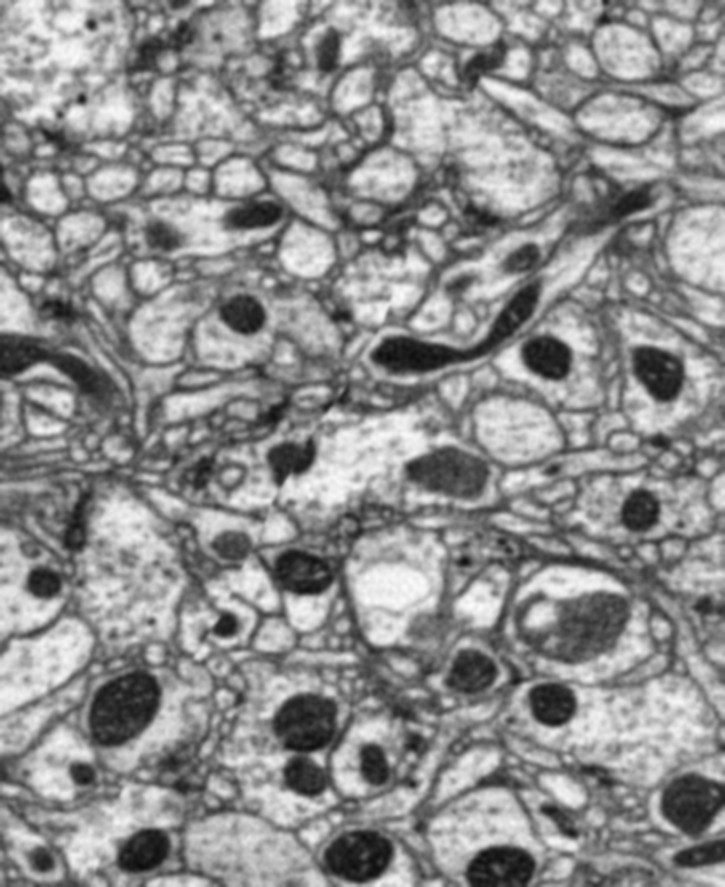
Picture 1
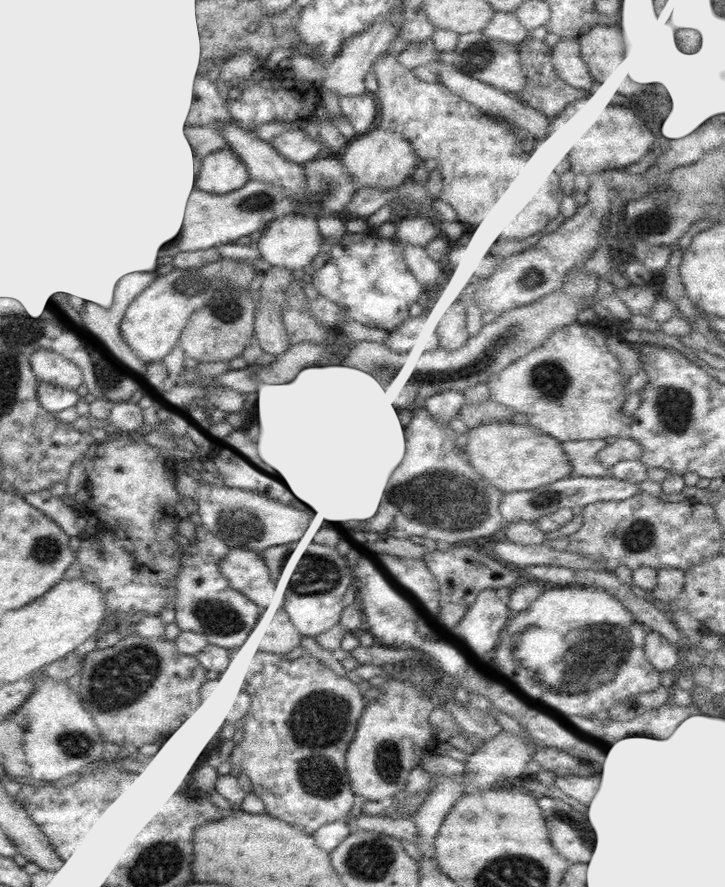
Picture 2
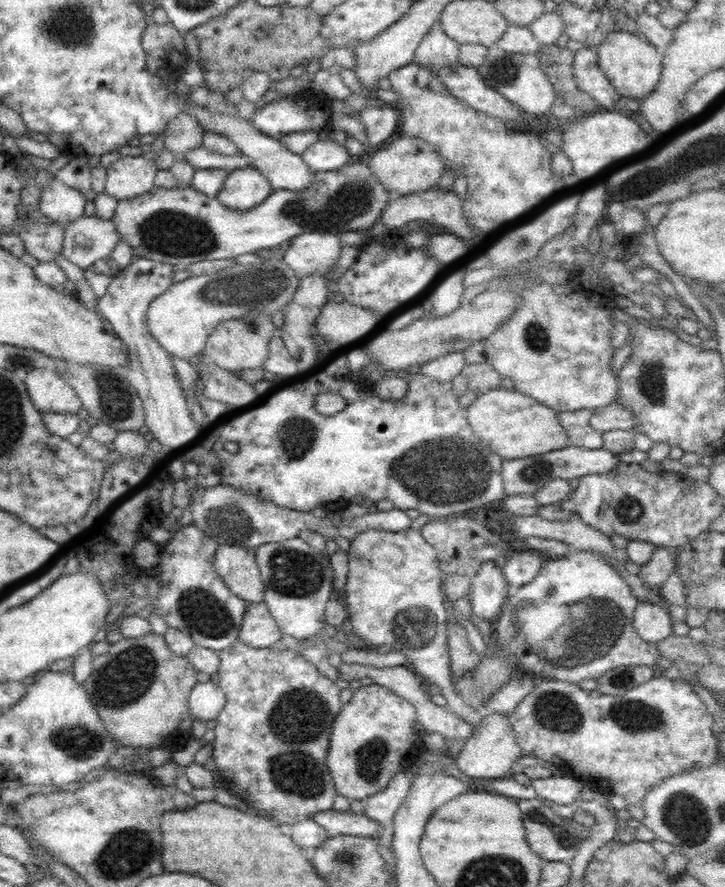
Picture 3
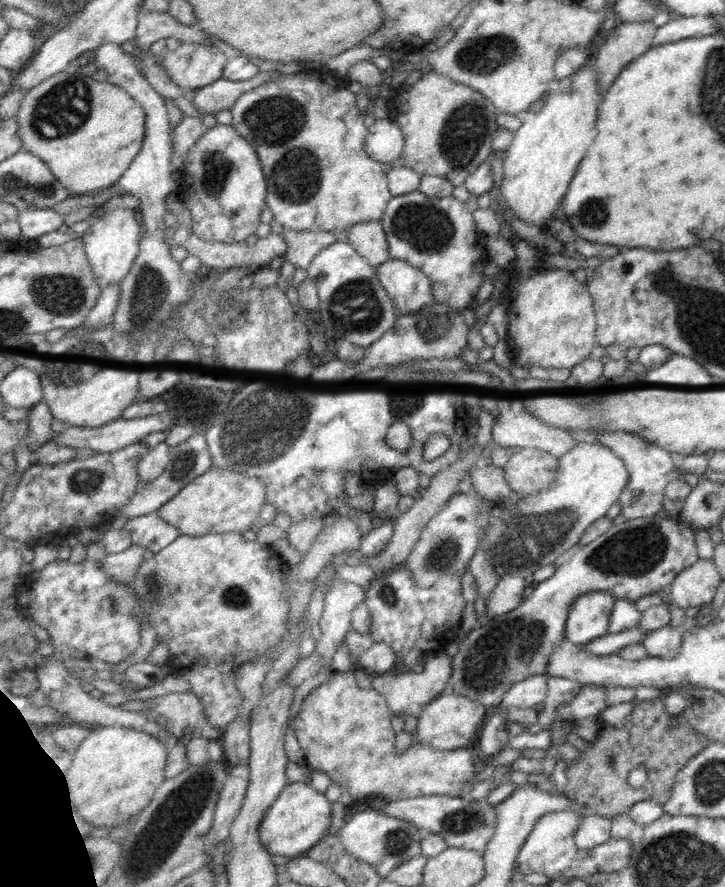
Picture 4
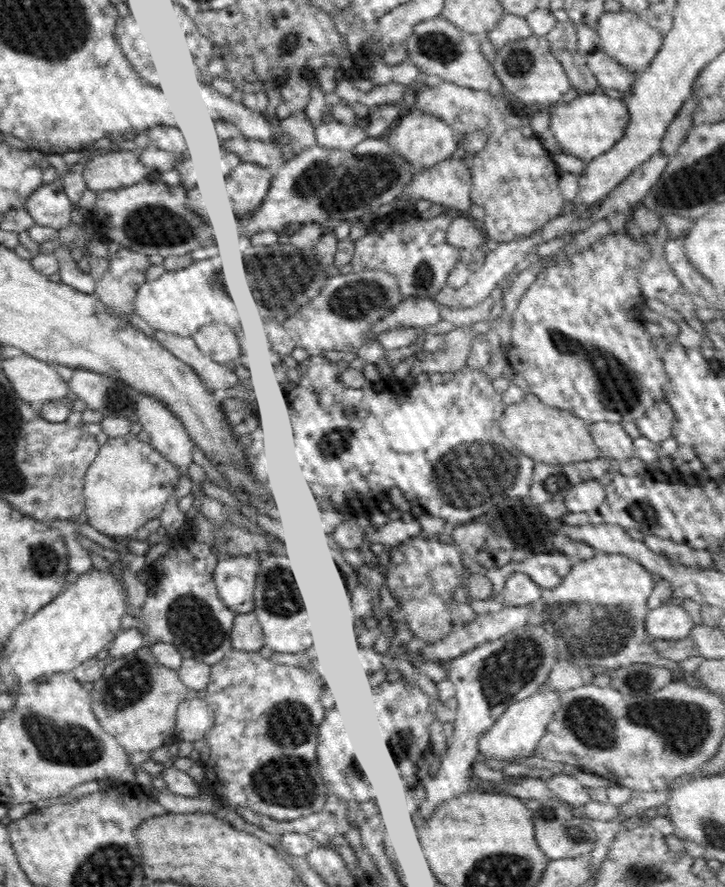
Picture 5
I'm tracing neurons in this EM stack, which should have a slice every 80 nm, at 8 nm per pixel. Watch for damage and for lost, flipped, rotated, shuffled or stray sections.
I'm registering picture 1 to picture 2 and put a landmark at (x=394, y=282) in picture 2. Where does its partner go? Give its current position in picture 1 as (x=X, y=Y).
(x=411, y=268)

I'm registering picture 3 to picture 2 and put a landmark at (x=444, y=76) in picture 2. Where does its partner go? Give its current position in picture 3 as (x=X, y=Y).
(x=466, y=91)

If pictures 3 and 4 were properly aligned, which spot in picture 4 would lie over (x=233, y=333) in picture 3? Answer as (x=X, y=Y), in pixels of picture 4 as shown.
(x=538, y=484)

